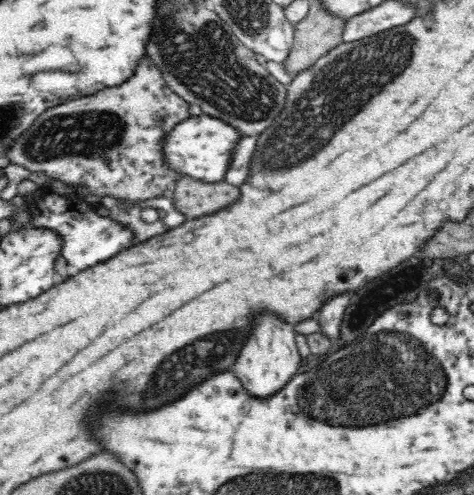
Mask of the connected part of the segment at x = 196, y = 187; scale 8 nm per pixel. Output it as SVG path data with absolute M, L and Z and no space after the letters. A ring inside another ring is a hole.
M181 176L173 185L174 206L188 218L218 212L238 200L238 188L226 182L198 182L195 178Z

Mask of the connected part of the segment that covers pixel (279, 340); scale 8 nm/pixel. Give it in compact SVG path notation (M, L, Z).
M274 316L258 318L258 326L256 326L252 338L244 346L240 358L234 366L234 374L250 398L258 398L258 400L272 398L298 374L300 362L303 360L297 349L295 335L292 324L284 324Z

